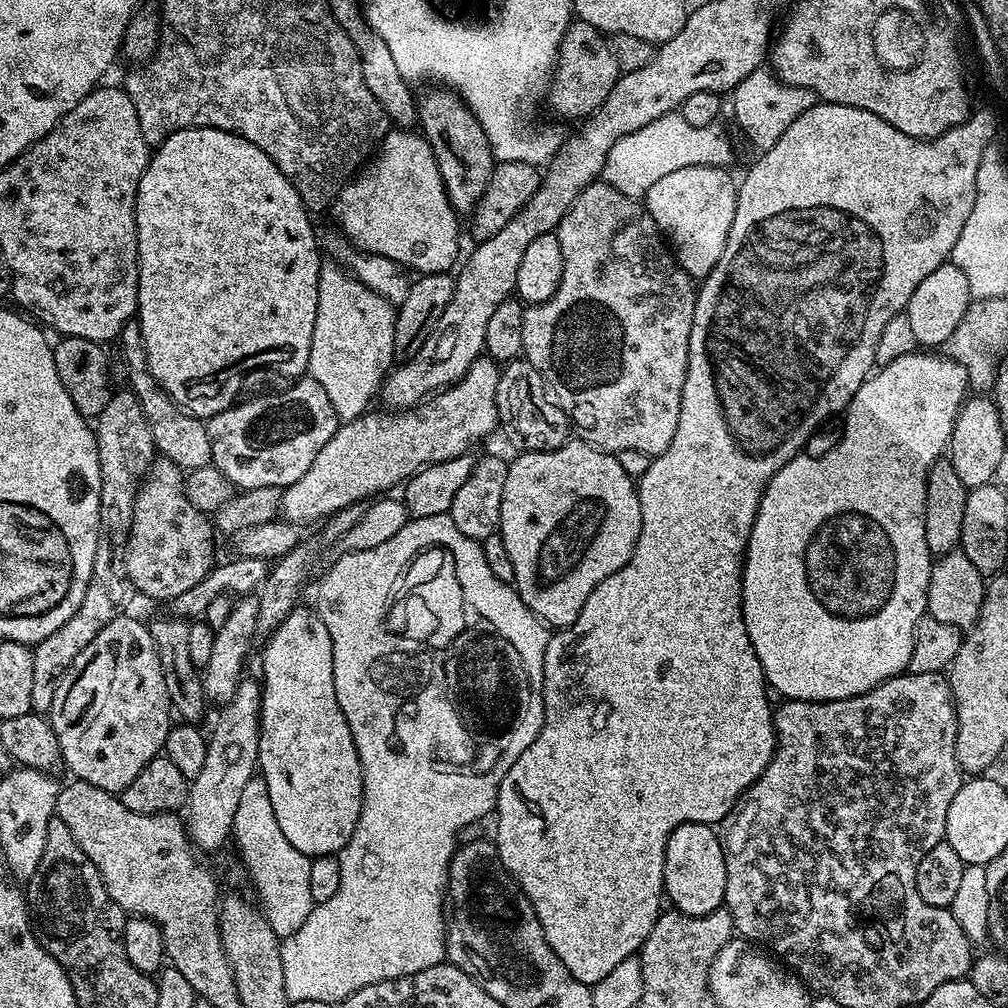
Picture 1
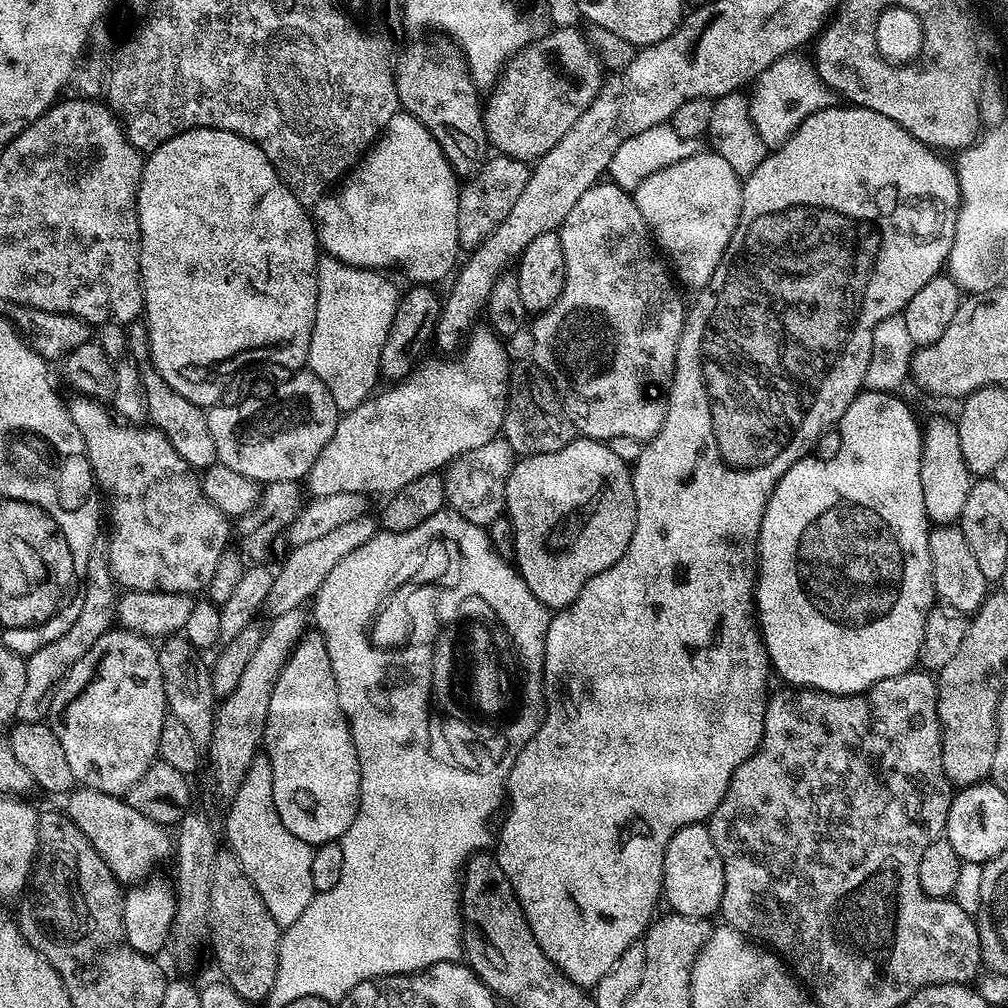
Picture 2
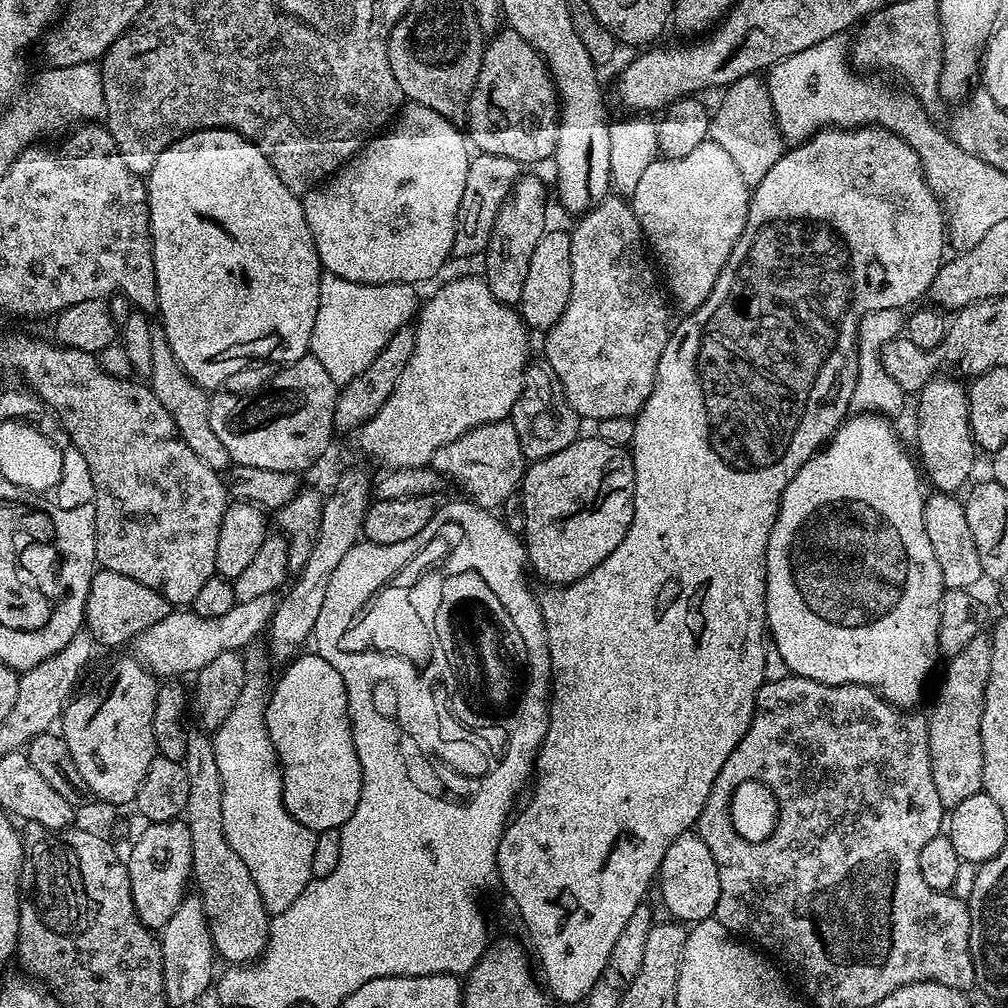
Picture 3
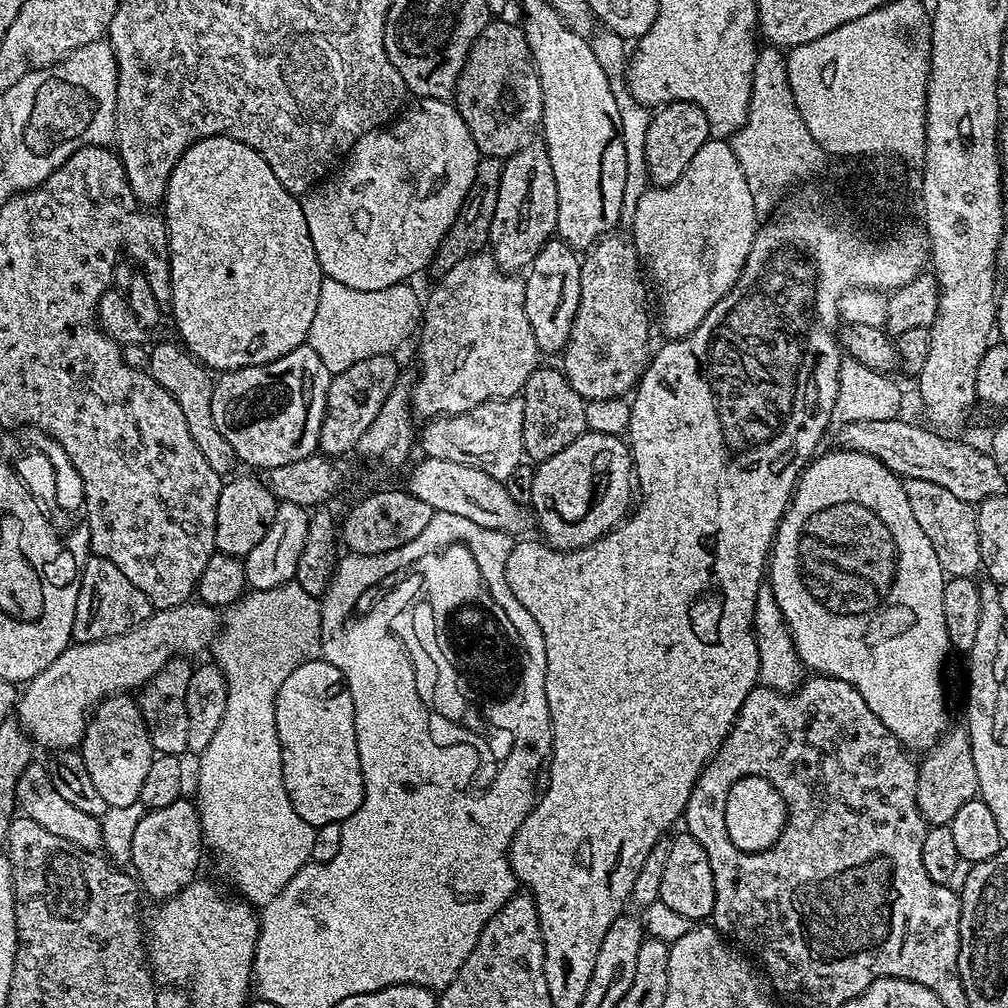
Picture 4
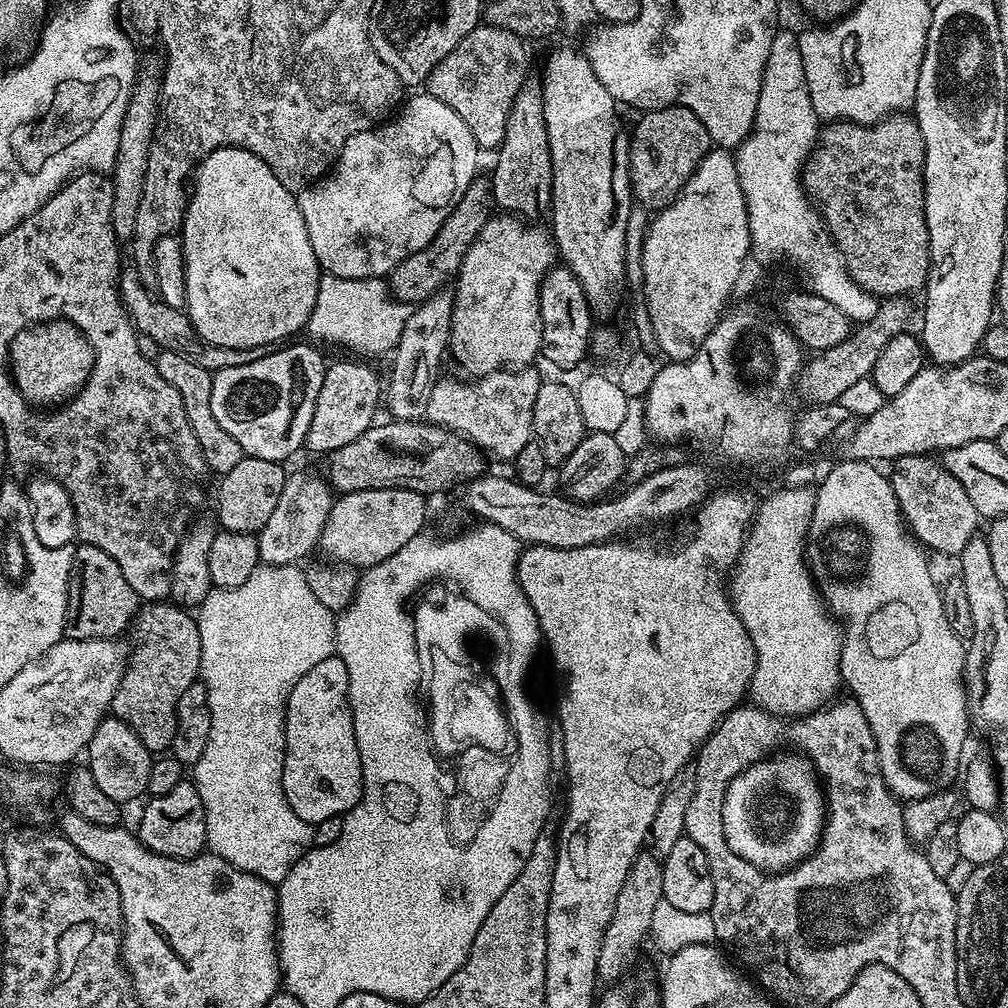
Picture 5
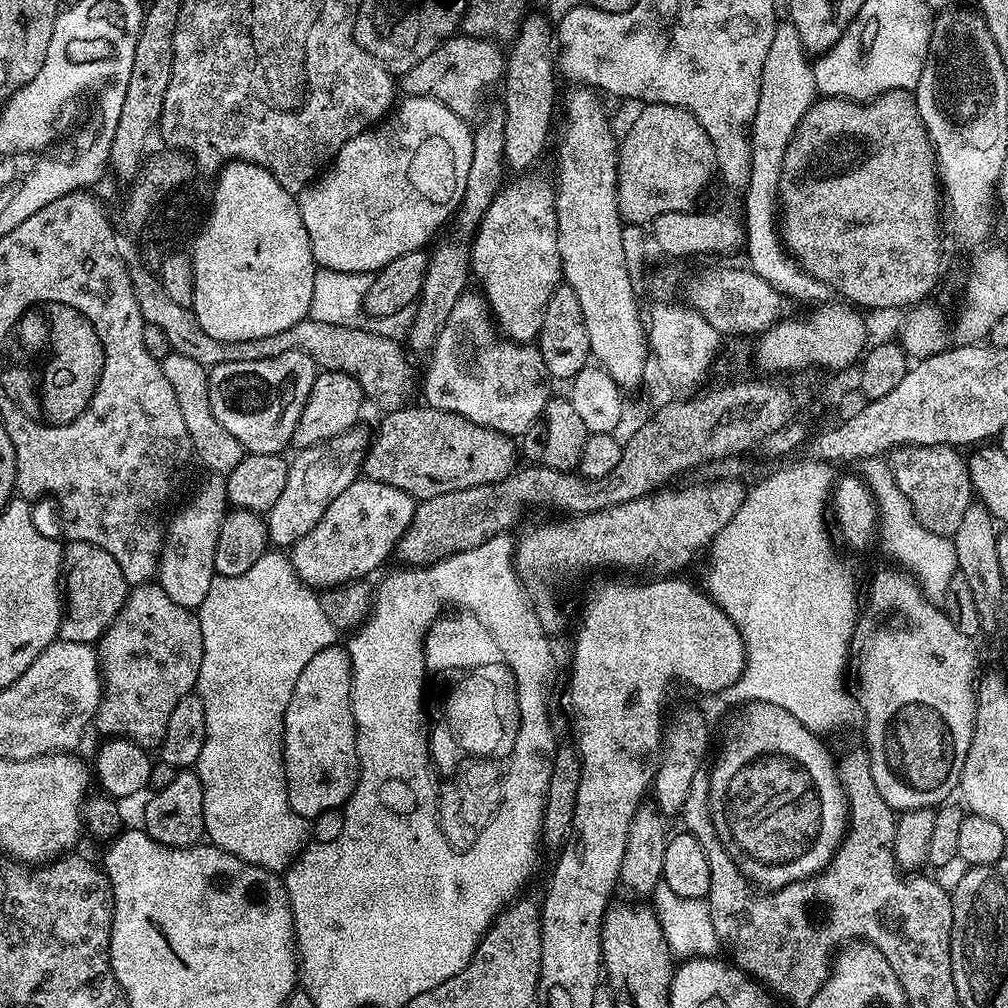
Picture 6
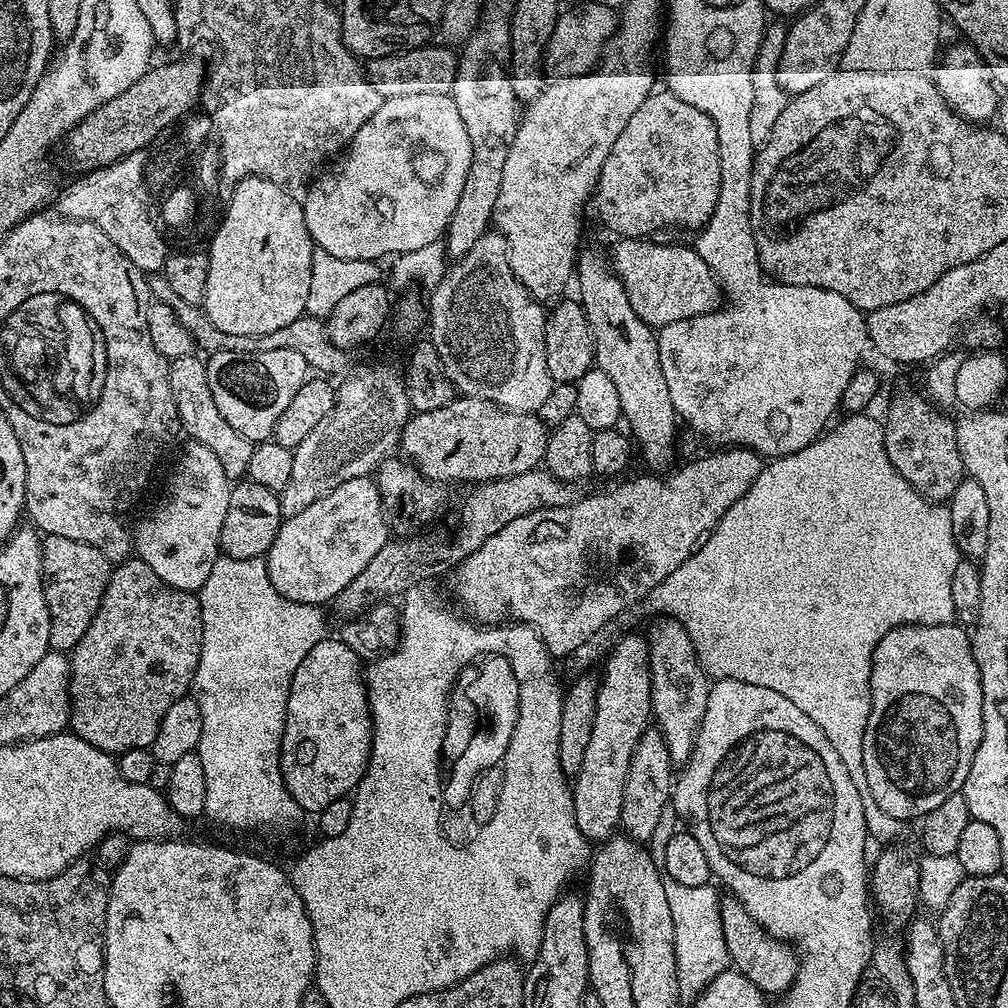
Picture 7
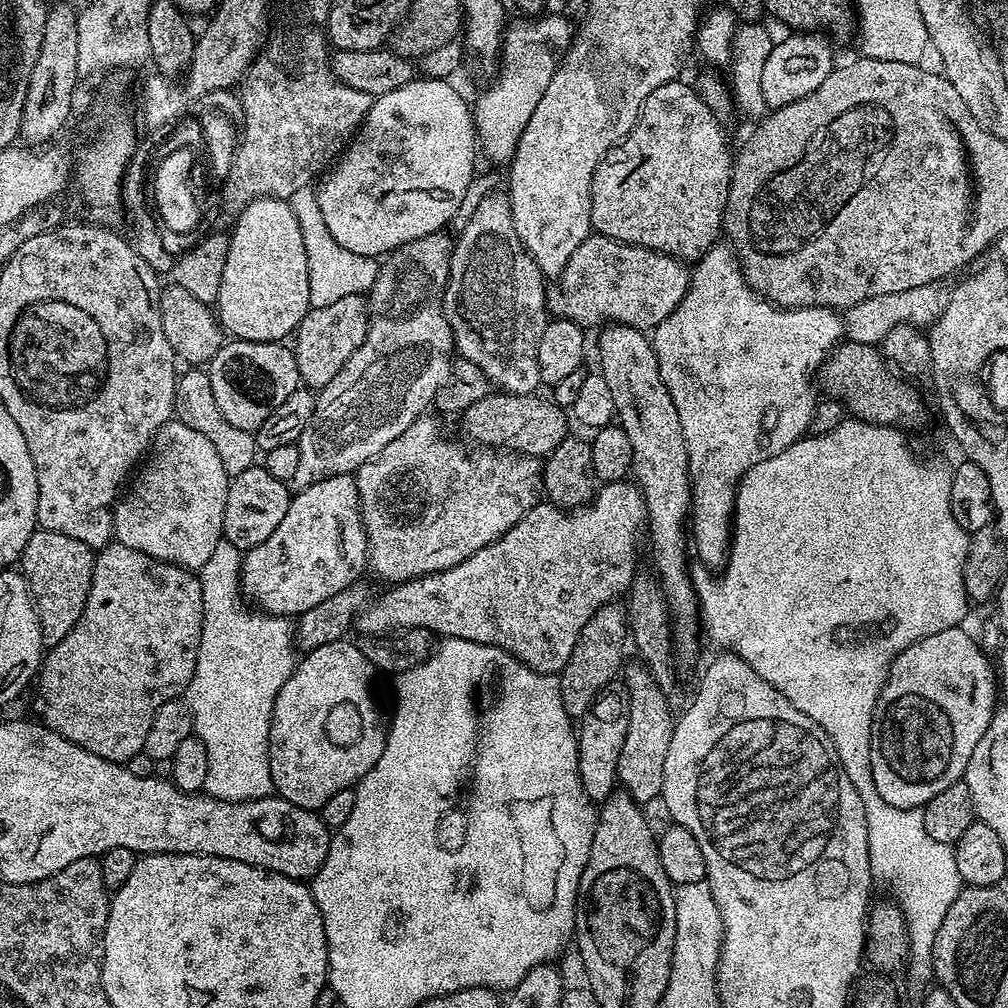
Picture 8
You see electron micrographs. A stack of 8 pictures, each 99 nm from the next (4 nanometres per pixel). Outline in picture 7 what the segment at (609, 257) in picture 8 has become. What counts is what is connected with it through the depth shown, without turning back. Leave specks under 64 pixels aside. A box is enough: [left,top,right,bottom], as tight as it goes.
[610,238,722,330]

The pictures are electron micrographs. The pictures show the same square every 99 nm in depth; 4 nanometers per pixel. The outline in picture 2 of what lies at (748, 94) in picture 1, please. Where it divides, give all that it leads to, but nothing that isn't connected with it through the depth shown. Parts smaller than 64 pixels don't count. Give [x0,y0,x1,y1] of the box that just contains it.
[750,54,834,150]

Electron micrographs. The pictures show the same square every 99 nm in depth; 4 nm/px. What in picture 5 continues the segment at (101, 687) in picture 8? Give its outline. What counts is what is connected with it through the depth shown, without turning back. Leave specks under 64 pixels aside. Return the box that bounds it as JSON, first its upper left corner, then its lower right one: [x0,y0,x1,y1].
[111,602,202,754]

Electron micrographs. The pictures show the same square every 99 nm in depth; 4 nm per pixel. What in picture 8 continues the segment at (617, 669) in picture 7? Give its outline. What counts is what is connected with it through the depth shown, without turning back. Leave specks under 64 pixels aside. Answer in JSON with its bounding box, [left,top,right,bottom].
[578,690,628,801]

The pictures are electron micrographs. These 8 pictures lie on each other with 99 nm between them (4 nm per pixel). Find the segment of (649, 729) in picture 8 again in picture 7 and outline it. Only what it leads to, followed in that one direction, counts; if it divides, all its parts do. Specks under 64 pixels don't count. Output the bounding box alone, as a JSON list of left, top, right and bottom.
[619,726,674,842]

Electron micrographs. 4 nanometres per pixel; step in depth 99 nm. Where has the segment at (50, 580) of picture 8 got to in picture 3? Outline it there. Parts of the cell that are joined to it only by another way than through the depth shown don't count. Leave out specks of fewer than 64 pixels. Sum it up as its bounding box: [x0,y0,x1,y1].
[84,568,170,645]

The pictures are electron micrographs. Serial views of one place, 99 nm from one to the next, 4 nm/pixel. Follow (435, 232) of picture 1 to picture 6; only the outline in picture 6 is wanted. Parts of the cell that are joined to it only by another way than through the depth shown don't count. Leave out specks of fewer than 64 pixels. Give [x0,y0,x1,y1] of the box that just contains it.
[296,96,473,274]

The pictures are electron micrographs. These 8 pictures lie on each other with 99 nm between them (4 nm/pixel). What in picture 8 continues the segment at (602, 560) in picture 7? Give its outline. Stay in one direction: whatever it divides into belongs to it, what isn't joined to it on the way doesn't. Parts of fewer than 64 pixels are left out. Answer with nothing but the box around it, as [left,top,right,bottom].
[354,479,645,674]

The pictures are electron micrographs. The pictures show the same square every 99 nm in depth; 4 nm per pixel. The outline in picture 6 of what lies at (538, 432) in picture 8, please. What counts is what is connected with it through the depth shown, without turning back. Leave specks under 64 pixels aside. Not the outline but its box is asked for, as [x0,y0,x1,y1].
[362,406,518,502]

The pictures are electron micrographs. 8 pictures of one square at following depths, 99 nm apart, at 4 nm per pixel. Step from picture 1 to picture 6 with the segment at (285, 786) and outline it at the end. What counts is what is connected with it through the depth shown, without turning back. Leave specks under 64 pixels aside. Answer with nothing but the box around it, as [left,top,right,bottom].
[284,646,360,818]

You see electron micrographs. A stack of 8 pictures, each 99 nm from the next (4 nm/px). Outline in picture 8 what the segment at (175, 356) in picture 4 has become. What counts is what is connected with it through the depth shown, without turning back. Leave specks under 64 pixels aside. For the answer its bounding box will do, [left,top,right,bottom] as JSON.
[175,366,258,478]

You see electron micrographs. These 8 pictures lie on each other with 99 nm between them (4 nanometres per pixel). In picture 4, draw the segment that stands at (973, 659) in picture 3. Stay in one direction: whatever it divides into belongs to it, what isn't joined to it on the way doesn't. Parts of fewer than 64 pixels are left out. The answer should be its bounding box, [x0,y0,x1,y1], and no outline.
[916,727,978,825]

